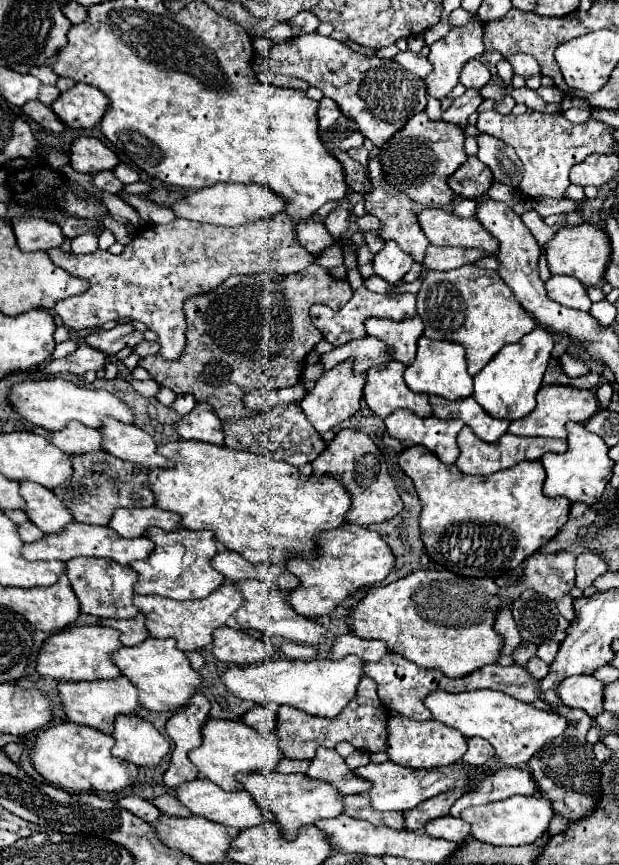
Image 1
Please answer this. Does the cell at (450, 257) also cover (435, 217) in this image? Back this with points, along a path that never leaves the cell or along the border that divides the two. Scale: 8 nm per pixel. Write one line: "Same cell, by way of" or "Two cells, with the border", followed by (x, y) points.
Two cells, with the border (429, 243), (432, 243), (433, 245), (439, 247), (453, 246), (456, 248), (476, 249), (477, 251), (487, 253), (487, 255)

